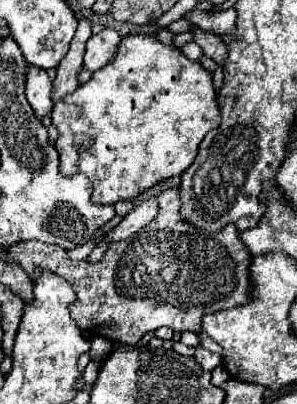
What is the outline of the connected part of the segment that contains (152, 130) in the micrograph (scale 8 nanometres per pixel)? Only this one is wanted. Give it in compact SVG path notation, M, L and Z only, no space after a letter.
M154 34L124 36L114 58L104 68L92 72L92 78L80 84L70 96L54 102L50 116L60 134L56 140L60 172L66 176L78 172L86 174L94 184L94 204L132 200L160 180L182 174L194 162L202 138L220 124L220 110L210 74L200 62L188 60L178 48L164 46Z

